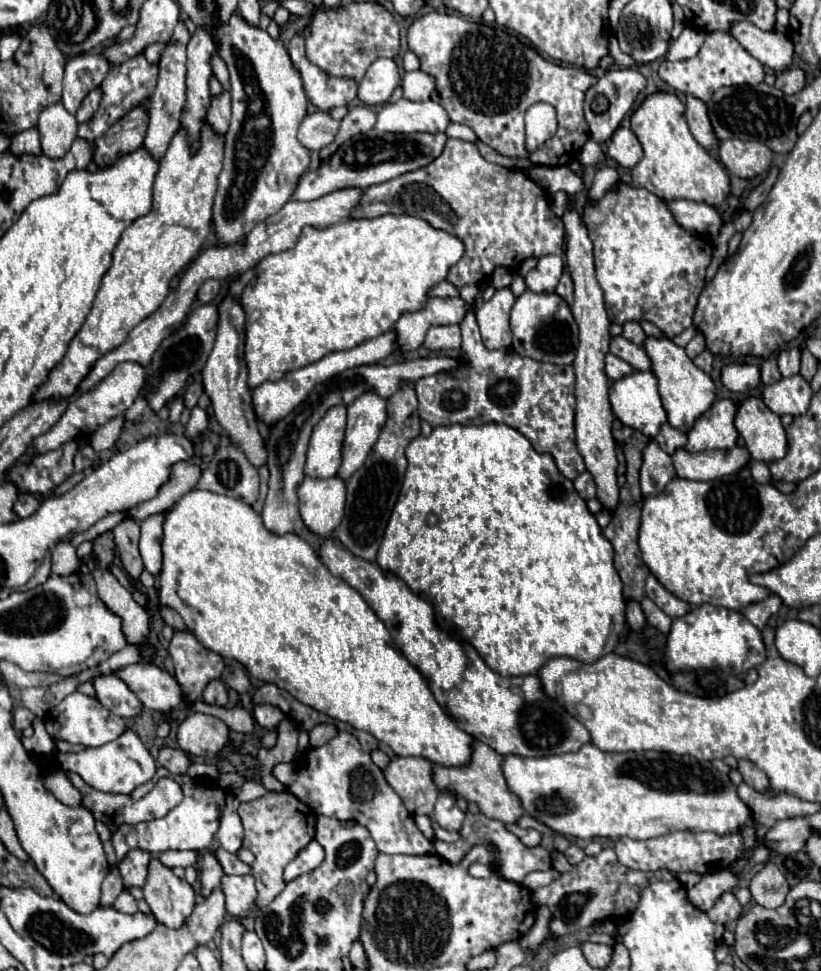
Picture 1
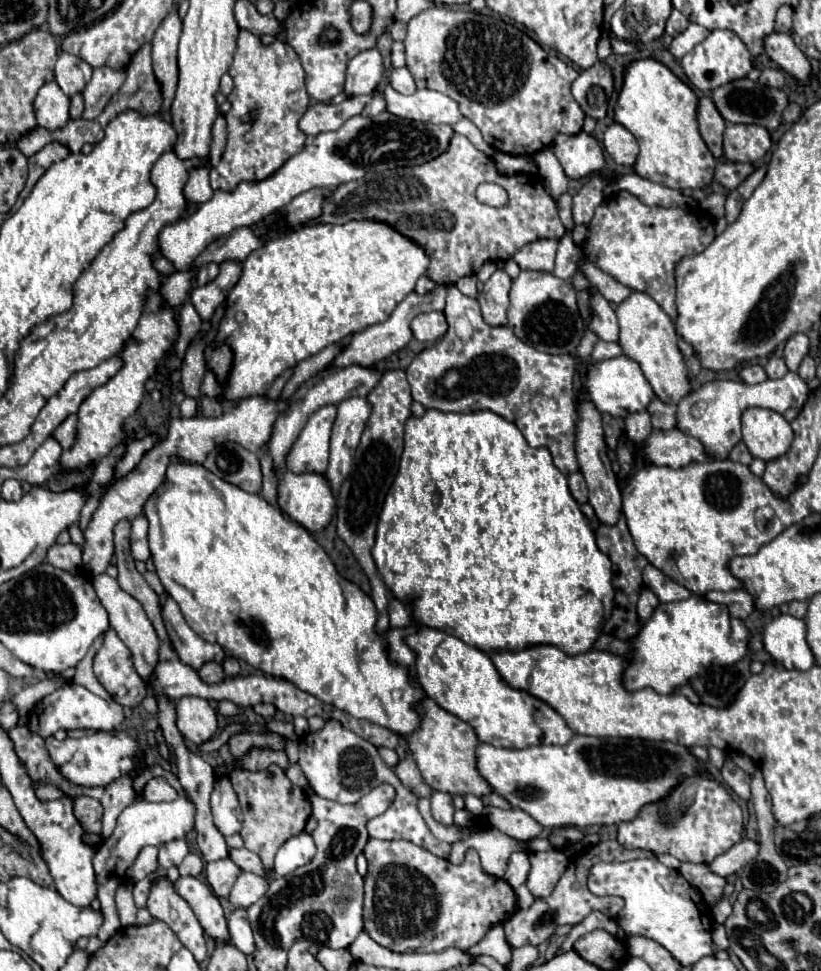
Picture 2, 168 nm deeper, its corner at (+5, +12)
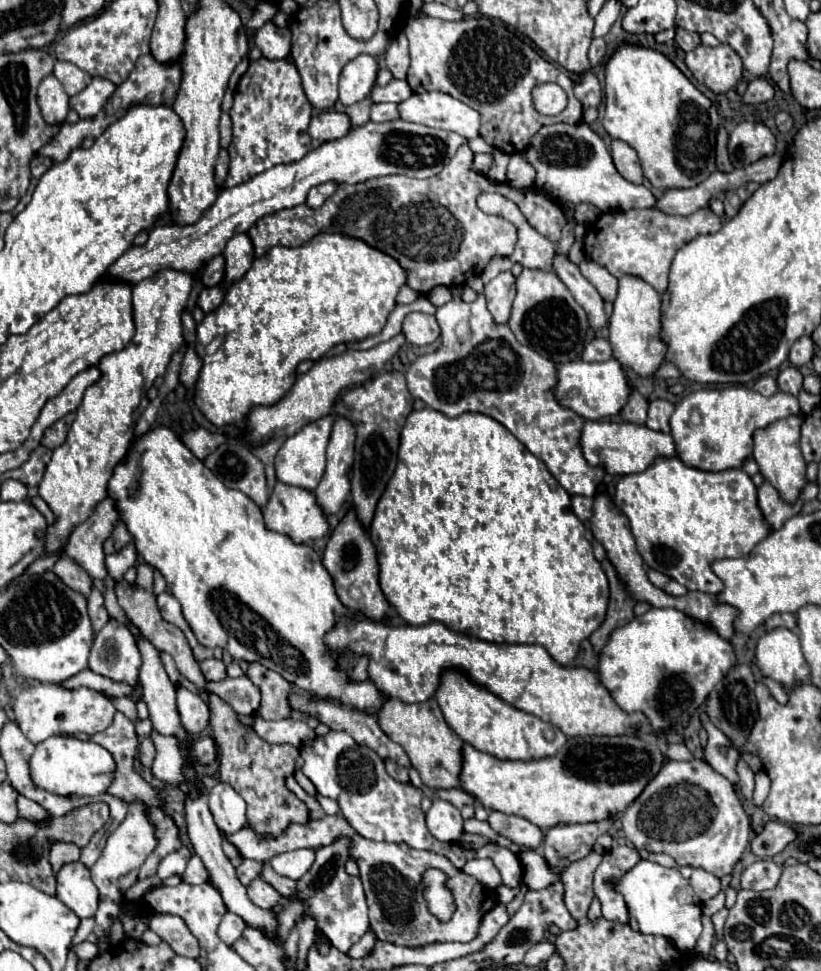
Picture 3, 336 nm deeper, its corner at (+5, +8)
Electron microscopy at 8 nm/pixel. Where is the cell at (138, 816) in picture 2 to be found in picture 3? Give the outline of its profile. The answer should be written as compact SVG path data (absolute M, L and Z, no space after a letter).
M133 802L133 806L129 806L127 818L107 838L107 844L101 852L101 858L91 866L91 880L99 890L99 910L95 914L95 928L93 928L93 932L97 936L101 936L111 926L113 918L119 916L125 892L137 882L137 872L139 872L141 864L157 846L155 830L153 830L151 822L147 820L145 810L147 810L147 806L141 806L141 802Z

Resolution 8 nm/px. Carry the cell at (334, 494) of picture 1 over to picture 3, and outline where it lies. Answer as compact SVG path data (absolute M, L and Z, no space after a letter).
M277 482L273 488L273 494L263 510L263 520L267 530L273 532L281 532L285 536L289 536L295 544L307 544L315 538L323 538L329 532L329 524L327 518L323 514L323 510L319 508L319 504L315 502L313 492L297 488L297 486L287 486L283 482Z

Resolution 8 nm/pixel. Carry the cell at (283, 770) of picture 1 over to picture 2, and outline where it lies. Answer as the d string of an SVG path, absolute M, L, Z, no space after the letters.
M289 764L289 770L287 770L287 778L289 778L293 784L301 786L303 790L307 790L307 780L305 780L305 776L303 776L303 772L301 772L301 768L299 768L297 764Z

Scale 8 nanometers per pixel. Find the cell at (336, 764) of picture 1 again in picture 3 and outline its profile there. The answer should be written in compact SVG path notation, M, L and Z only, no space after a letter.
M331 730L327 736L315 738L311 744L301 748L301 758L303 758L301 768L303 774L315 784L321 796L339 802L347 822L363 838L383 842L405 842L407 846L417 850L431 850L447 856L459 870L465 866L465 862L473 858L491 858L505 886L509 888L521 886L523 882L521 862L517 854L513 854L511 850L501 848L497 844L485 844L483 848L475 850L475 848L463 848L459 842L437 842L437 838L433 838L425 826L425 814L419 804L423 798L423 790L393 780L385 772L385 762L367 746L357 744L347 732Z

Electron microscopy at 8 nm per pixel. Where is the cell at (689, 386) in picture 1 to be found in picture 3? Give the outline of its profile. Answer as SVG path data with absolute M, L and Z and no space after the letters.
M631 274L619 278L619 290L613 302L613 314L609 318L609 344L613 348L613 356L639 376L651 376L663 364L661 354L665 354L665 346L657 342L657 330L661 330L659 306L659 292L645 280Z

